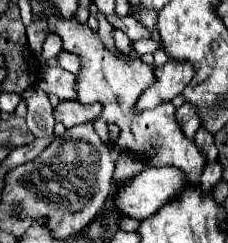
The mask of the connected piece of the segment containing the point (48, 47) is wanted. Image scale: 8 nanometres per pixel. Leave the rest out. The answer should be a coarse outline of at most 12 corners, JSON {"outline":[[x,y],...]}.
{"outline":[[49,33],[43,43],[41,61],[63,51],[57,33]]}

